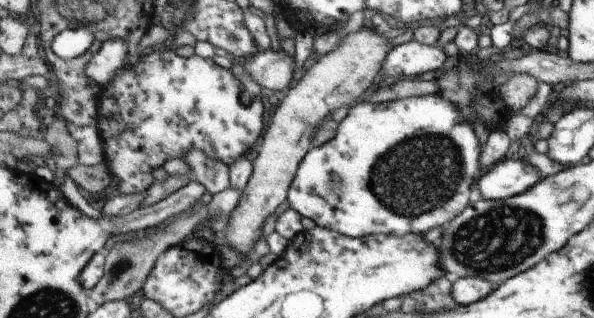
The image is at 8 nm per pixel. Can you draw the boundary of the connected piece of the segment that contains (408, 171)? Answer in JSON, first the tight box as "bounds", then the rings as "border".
{"bounds":[288,95,485,238],"border":[[[426,95],[423,97],[410,97],[388,101],[385,103],[372,103],[367,98],[359,101],[355,106],[349,108],[347,116],[340,122],[337,135],[327,142],[324,146],[313,148],[306,159],[302,161],[298,169],[298,176],[291,186],[288,201],[290,207],[301,214],[301,217],[312,219],[316,225],[338,231],[340,234],[364,238],[370,235],[394,235],[403,237],[406,235],[424,235],[433,230],[433,228],[444,228],[451,223],[459,214],[465,211],[471,200],[471,190],[473,182],[480,179],[484,174],[482,168],[482,153],[485,147],[481,146],[481,140],[473,128],[473,124],[468,116],[455,105],[453,101],[442,97],[441,95]]]}

